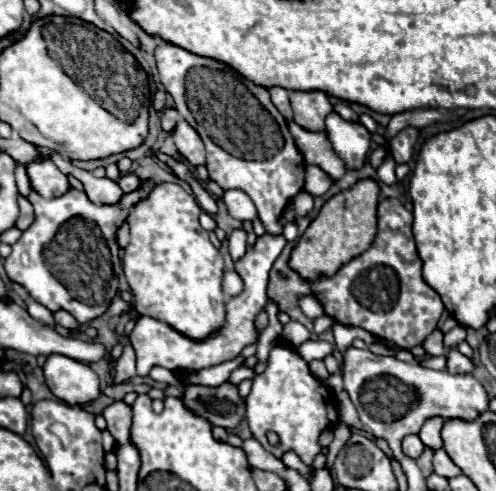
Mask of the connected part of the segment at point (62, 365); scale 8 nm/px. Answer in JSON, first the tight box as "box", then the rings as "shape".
{"box":[44,355,100,405],"shape":[[[50,355],[44,365],[50,391],[68,405],[88,405],[100,395],[98,375],[84,363],[64,355]]]}

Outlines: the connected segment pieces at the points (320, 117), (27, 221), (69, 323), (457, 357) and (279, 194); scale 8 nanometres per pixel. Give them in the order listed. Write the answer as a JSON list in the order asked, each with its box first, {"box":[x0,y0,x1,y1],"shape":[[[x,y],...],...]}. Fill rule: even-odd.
[{"box":[290,91,332,131],"shape":[[[292,91],[290,103],[294,121],[308,131],[324,131],[324,119],[332,111],[328,95],[322,91]]]},{"box":[16,195,34,231],"shape":[[[22,195],[18,197],[18,203],[20,203],[20,217],[18,217],[18,221],[16,221],[16,227],[18,227],[20,231],[26,231],[26,229],[34,223],[34,209],[32,209],[30,201],[24,199]]]},{"box":[54,311,80,331],"shape":[[[56,311],[56,313],[54,313],[54,321],[56,321],[58,325],[70,329],[70,331],[78,331],[78,329],[80,329],[80,323],[78,323],[70,313],[66,313],[66,311]]]},{"box":[446,349,474,373],"shape":[[[450,349],[446,355],[446,369],[448,369],[448,373],[470,373],[474,369],[474,365],[458,349]]]},{"box":[154,43,306,233],"shape":[[[160,43],[154,55],[160,81],[174,97],[176,111],[200,133],[206,145],[210,179],[224,191],[240,189],[248,193],[266,231],[282,233],[282,211],[304,189],[306,165],[292,141],[286,119],[272,105],[268,89],[256,87],[214,59],[188,53],[172,43]]]}]

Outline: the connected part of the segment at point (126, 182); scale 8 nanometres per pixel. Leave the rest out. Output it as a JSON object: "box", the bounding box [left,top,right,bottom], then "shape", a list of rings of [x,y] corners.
{"box":[118,173,142,193],"shape":[[[126,173],[126,175],[122,175],[122,177],[118,179],[118,185],[120,185],[120,189],[122,189],[124,193],[130,193],[132,189],[138,189],[140,183],[142,183],[142,179],[136,177],[134,173]]]}

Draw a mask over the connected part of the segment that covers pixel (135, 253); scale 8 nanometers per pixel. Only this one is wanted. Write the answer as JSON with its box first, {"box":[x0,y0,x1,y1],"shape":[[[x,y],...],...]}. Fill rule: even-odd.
{"box":[122,183,226,341],"shape":[[[160,183],[150,197],[128,215],[130,245],[124,249],[122,267],[140,315],[168,323],[192,341],[206,341],[224,327],[226,299],[222,291],[224,261],[210,243],[208,231],[198,223],[196,199],[176,183]]]}

